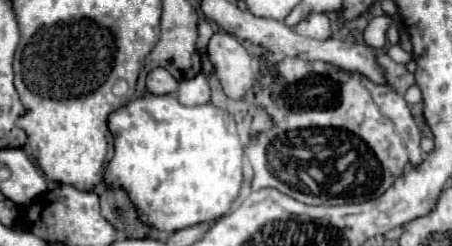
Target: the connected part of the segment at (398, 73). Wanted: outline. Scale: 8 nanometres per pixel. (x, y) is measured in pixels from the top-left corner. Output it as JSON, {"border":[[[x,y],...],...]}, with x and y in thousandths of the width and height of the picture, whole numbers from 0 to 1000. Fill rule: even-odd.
{"border":[[[843,211],[843,220],[834,228],[834,244],[838,244],[838,260],[856,285],[856,333],[861,333],[861,350],[865,350],[874,374],[883,374],[887,390],[900,374],[905,350],[918,341],[918,317],[914,317],[914,301],[900,285],[896,260],[869,252],[852,211]]]}

